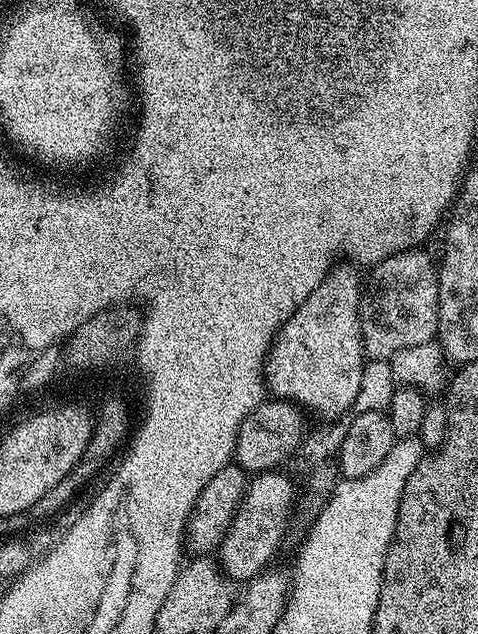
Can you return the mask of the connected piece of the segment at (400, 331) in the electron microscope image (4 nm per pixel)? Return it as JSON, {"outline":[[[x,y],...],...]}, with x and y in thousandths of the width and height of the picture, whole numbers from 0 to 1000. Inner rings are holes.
{"outline":[[[872,391],[841,396],[803,409],[776,424],[776,435],[764,443],[749,500],[755,502],[755,533],[768,563],[776,568],[814,569],[828,555],[902,541],[916,525],[918,514],[918,448],[914,418],[887,397]]]}

